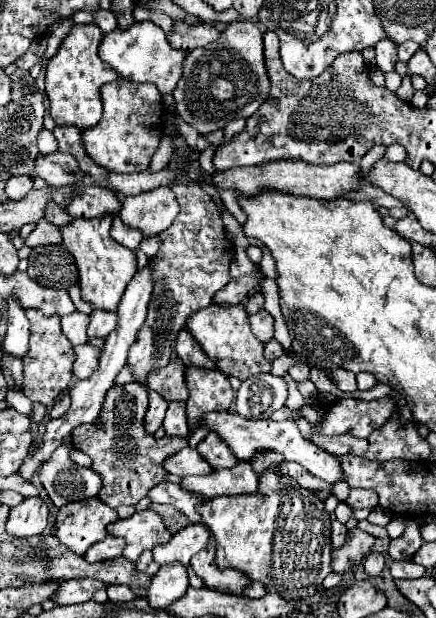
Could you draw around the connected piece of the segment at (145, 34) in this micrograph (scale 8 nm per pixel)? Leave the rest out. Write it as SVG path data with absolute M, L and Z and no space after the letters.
M135 22L129 30L113 30L103 36L99 46L99 56L103 62L113 66L123 78L133 82L153 82L157 90L165 96L171 94L181 78L185 52L179 52L167 44L165 32L153 22Z

